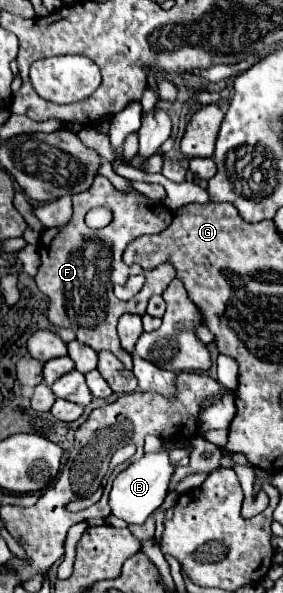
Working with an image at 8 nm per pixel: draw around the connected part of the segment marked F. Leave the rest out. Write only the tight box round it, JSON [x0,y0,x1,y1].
[35,177,175,369]

